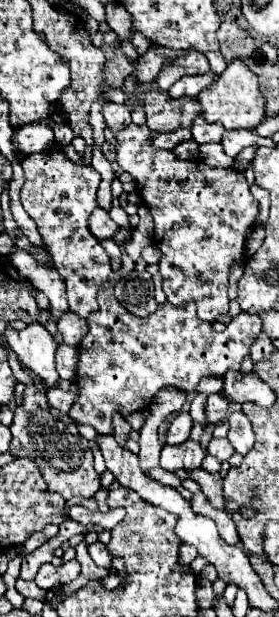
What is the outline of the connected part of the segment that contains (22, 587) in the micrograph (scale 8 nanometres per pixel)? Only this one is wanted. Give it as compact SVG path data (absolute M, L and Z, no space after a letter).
M18 580L16 582L16 590L24 596L24 598L38 598L38 600L46 600L46 590L38 588L36 582L26 582L26 580Z

